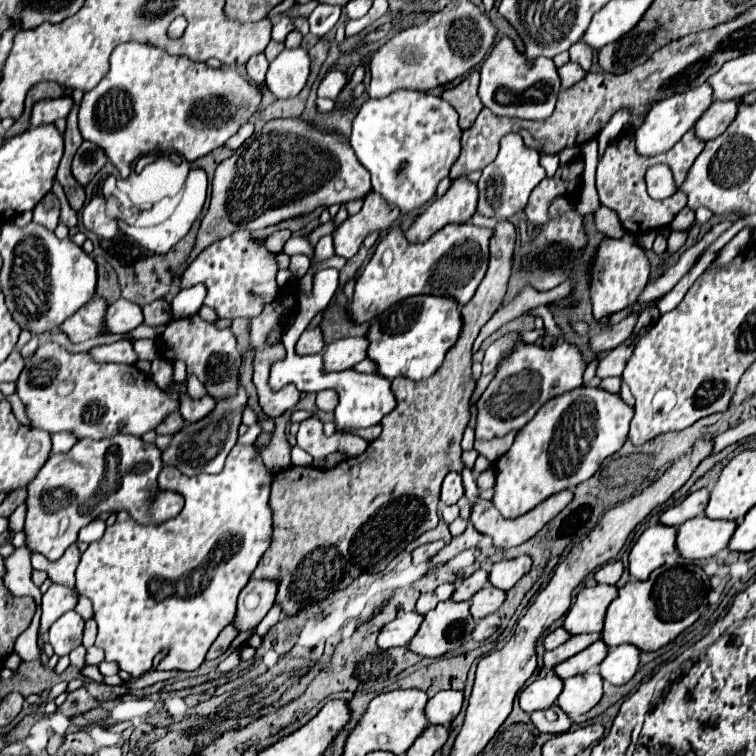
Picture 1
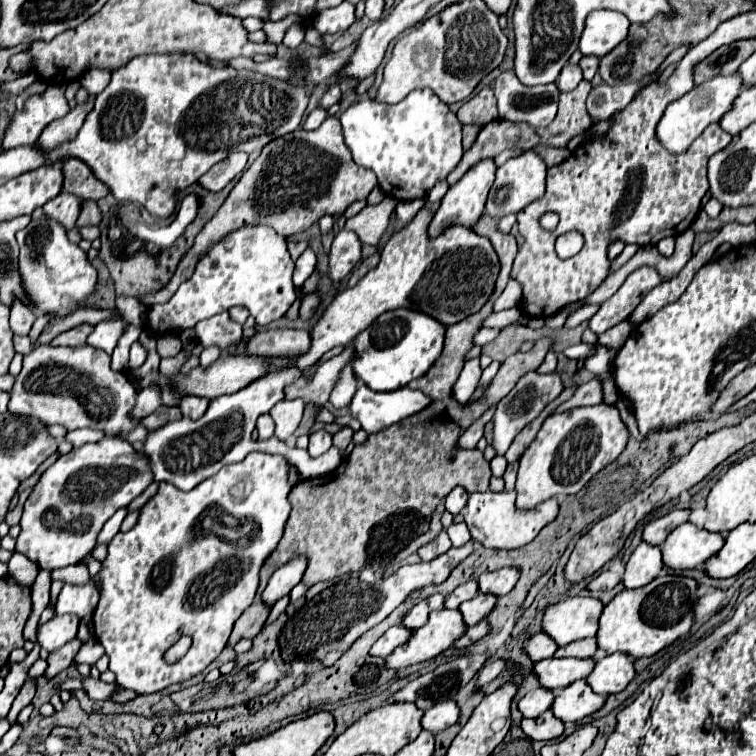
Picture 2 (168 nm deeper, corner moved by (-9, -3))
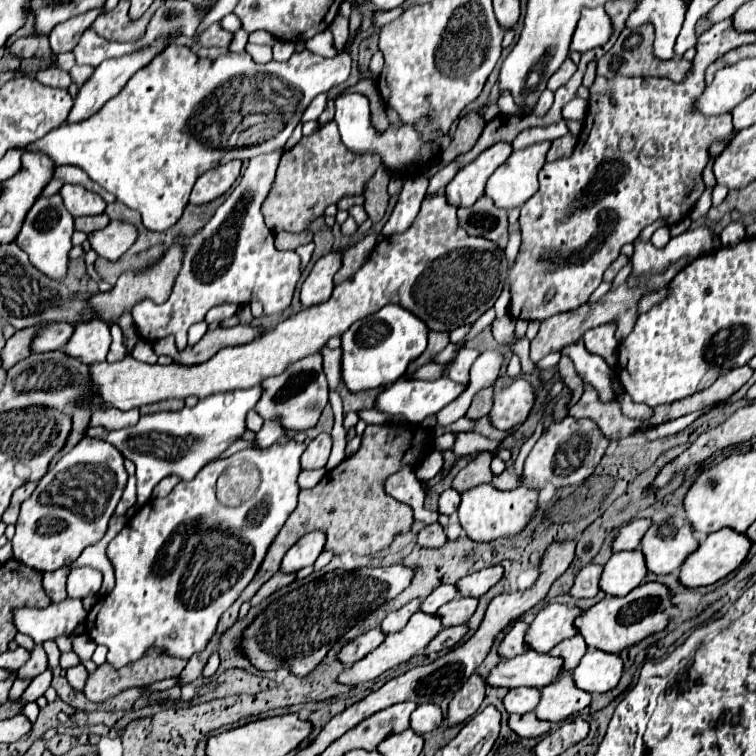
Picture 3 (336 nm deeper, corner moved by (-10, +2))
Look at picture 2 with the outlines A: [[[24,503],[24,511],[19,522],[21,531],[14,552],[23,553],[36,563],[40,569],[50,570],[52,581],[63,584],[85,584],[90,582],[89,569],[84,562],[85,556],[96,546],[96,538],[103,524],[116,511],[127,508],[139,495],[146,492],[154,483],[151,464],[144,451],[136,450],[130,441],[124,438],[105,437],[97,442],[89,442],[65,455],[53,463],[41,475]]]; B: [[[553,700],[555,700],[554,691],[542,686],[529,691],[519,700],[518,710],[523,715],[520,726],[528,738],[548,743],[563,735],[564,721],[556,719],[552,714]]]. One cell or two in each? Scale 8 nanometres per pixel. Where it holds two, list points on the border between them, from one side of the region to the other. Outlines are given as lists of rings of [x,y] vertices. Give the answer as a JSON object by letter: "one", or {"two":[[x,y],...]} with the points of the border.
{"A":{"two":[[83,562],[74,562],[67,566],[50,570]]},"B":{"two":[[550,710],[545,710],[533,717],[523,718]]}}

